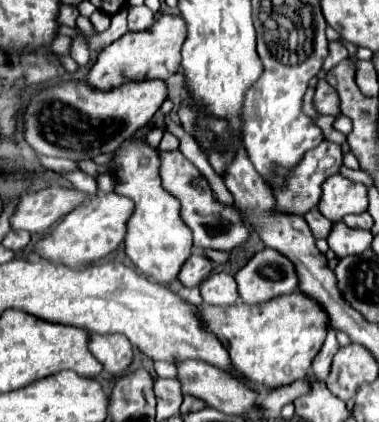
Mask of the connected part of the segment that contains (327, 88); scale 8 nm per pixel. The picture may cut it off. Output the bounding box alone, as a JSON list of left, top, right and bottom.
[314,80,340,116]

